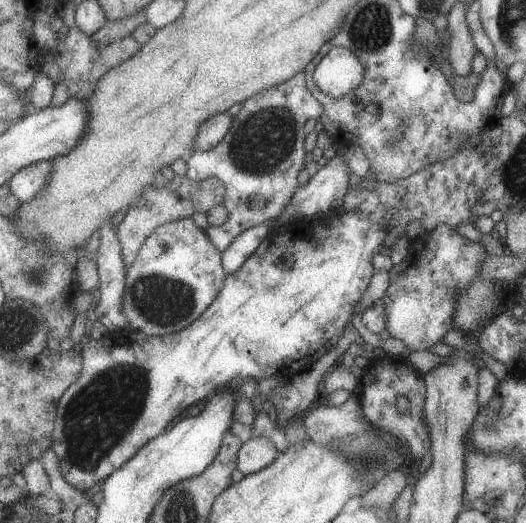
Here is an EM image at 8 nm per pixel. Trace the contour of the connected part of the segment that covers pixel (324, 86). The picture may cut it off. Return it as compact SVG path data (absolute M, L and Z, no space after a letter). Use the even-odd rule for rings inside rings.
M335 46L314 68L318 91L329 98L343 98L363 80L363 66L349 50Z

